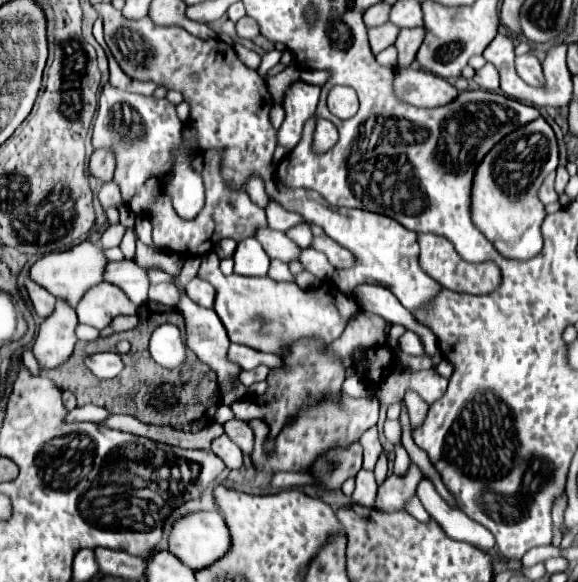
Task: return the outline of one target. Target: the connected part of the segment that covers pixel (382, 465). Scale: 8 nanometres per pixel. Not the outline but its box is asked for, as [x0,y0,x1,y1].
[374,452,388,486]

